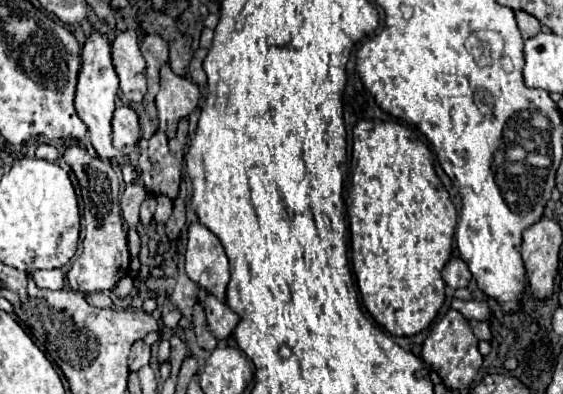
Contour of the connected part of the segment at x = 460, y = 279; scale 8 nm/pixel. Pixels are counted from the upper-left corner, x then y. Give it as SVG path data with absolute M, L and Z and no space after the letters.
M451 258L443 268L443 280L451 288L463 288L469 284L471 278L473 276L461 258Z

